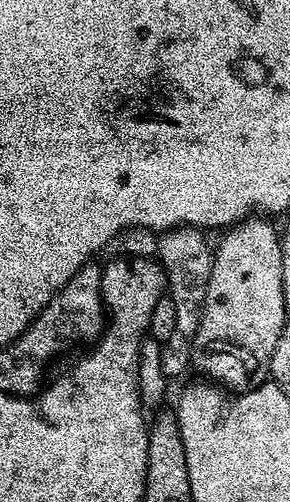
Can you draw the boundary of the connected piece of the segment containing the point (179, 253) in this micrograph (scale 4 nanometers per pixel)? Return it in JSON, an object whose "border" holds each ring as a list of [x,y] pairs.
{"border":[[[181,226],[170,228],[158,237],[157,258],[166,273],[167,298],[175,306],[178,326],[168,337],[164,350],[160,355],[160,366],[167,377],[182,375],[192,367],[190,348],[194,342],[196,330],[202,316],[204,293],[207,292],[208,277],[211,276],[213,252],[205,235],[199,228]]]}

